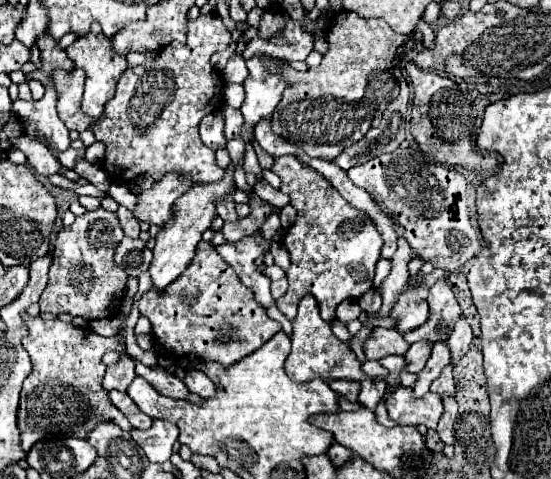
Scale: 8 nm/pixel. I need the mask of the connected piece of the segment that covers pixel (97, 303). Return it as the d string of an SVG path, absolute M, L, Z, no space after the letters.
M106 209L86 211L76 217L70 227L58 233L52 267L48 273L48 285L40 297L40 311L70 313L72 317L84 317L86 321L114 317L120 311L128 275L114 263L114 249L122 241L124 233L116 213Z

